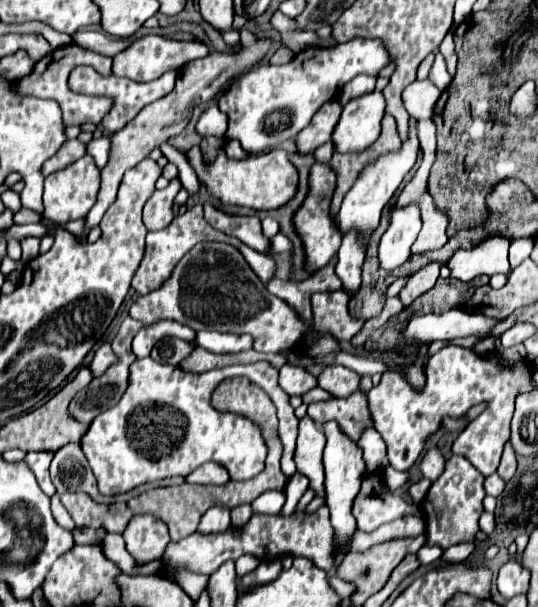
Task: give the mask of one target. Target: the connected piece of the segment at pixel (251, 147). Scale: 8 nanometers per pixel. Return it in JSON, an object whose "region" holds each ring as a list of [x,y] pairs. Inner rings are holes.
{"region":[[[354,38],[332,50],[318,46],[306,48],[288,64],[252,66],[252,70],[234,78],[222,96],[218,96],[218,108],[228,116],[226,140],[238,140],[242,150],[248,154],[260,154],[268,148],[276,148],[304,130],[324,102],[338,98],[346,82],[358,74],[376,76],[388,62],[388,50],[380,40]]]}

